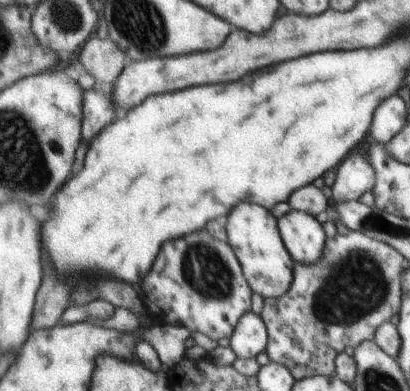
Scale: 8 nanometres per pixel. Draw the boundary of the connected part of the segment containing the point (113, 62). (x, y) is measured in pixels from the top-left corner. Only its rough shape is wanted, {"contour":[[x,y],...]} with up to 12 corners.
{"contour":[[109,36],[92,38],[80,58],[98,82],[118,82],[127,54]]}

